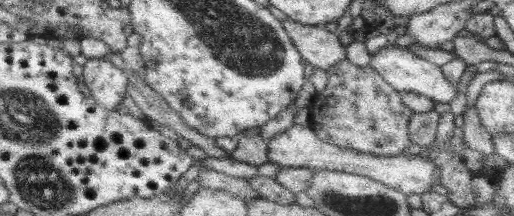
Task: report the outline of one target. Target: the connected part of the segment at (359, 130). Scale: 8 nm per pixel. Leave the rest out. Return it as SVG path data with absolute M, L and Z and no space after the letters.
M349 60L328 72L328 86L310 105L310 124L327 142L377 156L401 156L411 142L413 111L397 90L372 66L361 68Z

